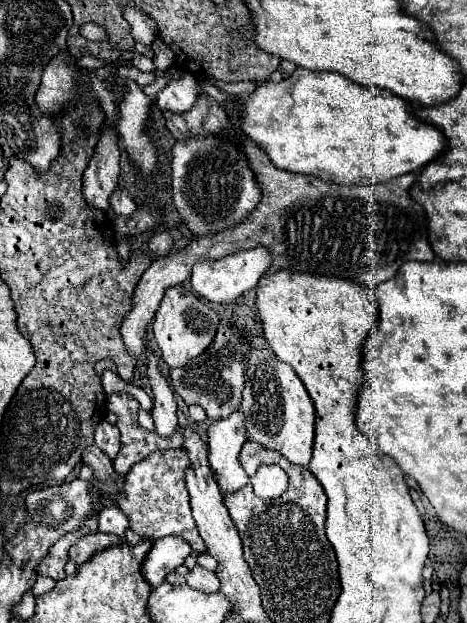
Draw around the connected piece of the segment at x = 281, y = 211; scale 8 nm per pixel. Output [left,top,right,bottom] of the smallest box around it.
[121,96,435,358]

